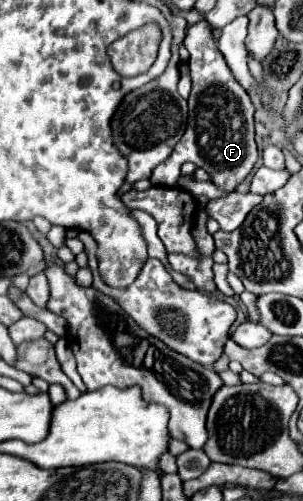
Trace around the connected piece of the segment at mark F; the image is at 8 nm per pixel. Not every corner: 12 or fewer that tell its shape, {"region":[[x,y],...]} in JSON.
{"region":[[207,21],[187,29],[189,121],[151,183],[191,161],[231,193],[259,157],[253,103]]}

